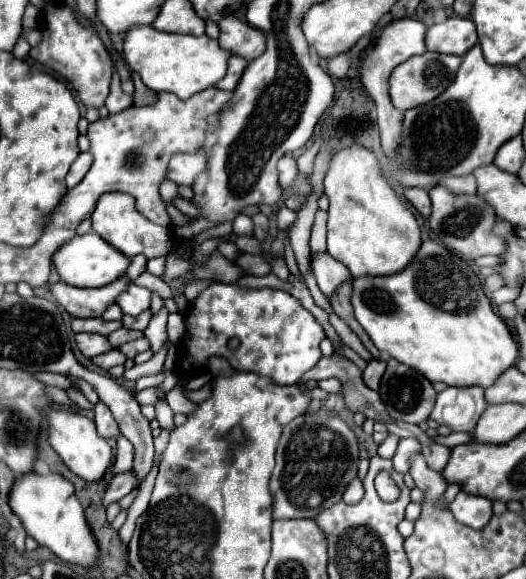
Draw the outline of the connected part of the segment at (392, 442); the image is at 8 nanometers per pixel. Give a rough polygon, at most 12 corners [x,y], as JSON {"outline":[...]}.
{"outline":[[398,437],[388,439],[378,447],[378,455],[392,459],[396,453]]}

